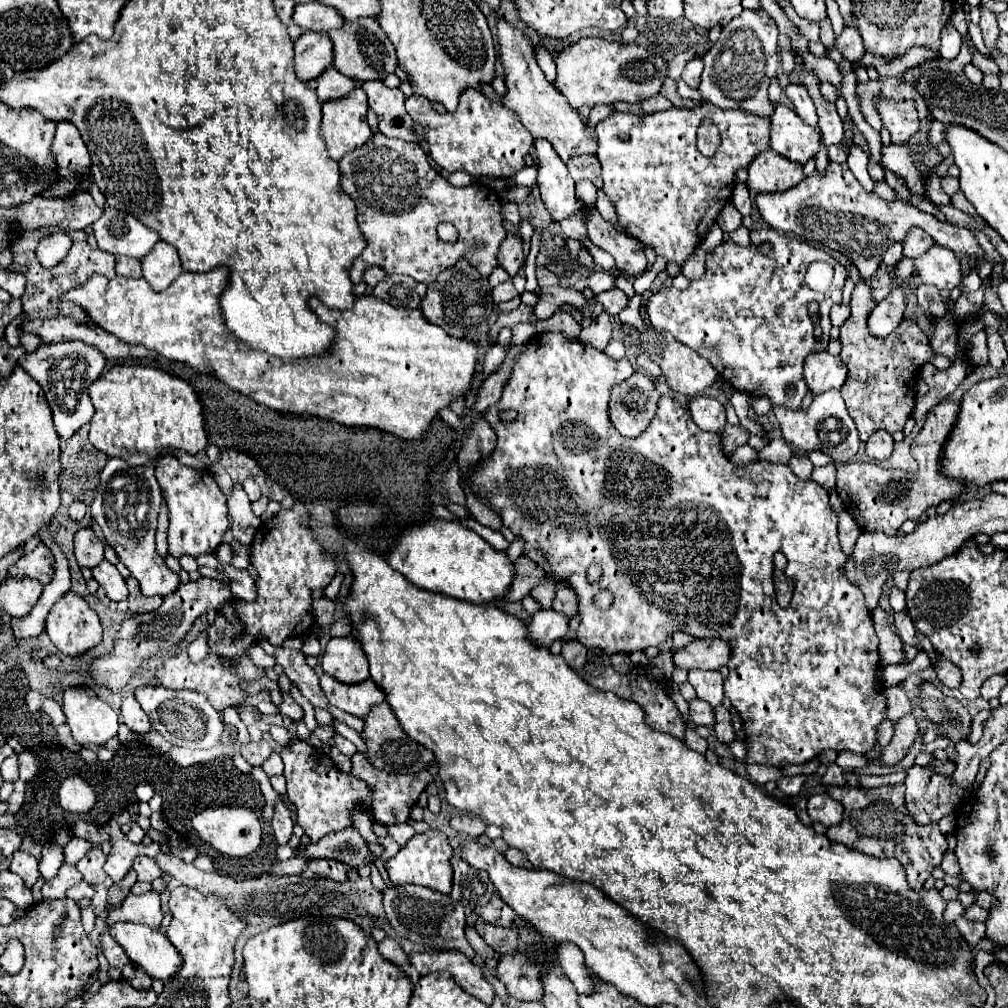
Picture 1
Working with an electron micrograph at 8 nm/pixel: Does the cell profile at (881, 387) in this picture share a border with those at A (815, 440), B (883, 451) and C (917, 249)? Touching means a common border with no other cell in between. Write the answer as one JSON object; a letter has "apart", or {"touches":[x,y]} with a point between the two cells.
{"A":{"touches":[850,415]},"B":{"touches":[877,430]},"C":"apart"}

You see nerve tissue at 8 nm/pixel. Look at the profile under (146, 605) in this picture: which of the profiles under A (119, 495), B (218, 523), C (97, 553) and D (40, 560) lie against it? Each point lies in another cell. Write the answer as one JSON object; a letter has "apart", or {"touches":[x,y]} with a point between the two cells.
{"A":{"touches":[141,590]},"B":"apart","C":"apart","D":"apart"}

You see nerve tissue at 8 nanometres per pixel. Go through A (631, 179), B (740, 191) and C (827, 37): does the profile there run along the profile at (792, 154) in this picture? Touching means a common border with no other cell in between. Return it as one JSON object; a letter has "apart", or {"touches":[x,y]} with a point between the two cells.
{"A":{"touches":[768,133]},"B":"apart","C":"apart"}

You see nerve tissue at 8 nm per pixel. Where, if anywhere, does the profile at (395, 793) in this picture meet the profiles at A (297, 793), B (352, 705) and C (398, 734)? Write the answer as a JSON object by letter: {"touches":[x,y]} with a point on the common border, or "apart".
{"A":{"touches":[366,786]},"B":"apart","C":{"touches":[392,771]}}

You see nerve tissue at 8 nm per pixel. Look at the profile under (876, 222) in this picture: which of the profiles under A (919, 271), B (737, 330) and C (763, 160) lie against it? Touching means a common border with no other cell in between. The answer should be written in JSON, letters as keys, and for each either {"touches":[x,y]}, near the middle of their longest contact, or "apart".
{"A":{"touches":[948,248]},"B":{"touches":[798,238]},"C":{"touches":[784,189]}}

